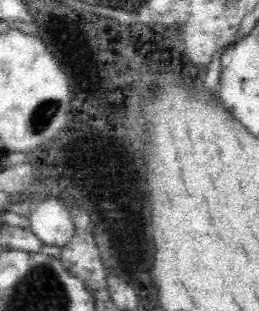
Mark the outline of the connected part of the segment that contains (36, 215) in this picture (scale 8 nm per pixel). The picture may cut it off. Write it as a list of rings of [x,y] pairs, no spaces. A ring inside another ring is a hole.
[[[55,197],[35,203],[28,219],[29,230],[47,246],[64,246],[75,234],[69,211]]]

